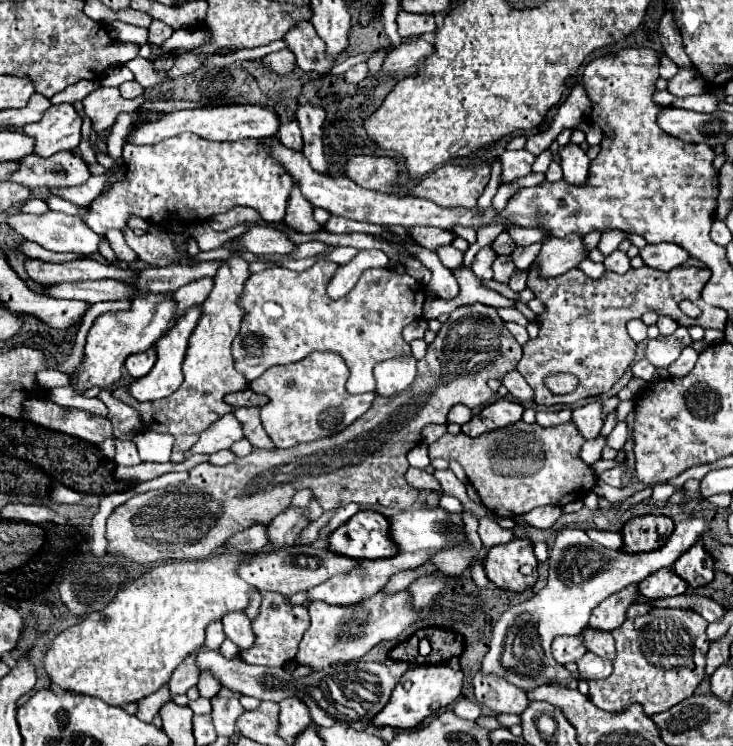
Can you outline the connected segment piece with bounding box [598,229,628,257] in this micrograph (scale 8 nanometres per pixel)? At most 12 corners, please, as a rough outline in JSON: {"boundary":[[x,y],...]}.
{"boundary":[[606,231],[598,251],[608,257],[628,237],[624,231]]}

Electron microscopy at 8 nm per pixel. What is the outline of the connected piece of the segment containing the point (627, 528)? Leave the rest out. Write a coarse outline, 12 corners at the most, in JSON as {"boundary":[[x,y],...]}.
{"boundary":[[662,515],[634,517],[622,527],[622,551],[660,549],[674,529]]}

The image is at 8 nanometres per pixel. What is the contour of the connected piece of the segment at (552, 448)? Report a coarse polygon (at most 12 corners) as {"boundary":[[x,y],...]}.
{"boundary":[[574,423],[444,433],[494,515],[566,505],[596,475]]}

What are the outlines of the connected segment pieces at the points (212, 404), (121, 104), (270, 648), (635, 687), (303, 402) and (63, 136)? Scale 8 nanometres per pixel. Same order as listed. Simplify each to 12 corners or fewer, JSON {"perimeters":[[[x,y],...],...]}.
{"perimeters":[[[234,253],[218,267],[188,341],[184,383],[138,409],[144,429],[176,437],[172,461],[234,409],[244,391],[232,341],[250,277]],[[98,87],[84,99],[92,129],[100,133],[120,113],[134,113],[144,95],[128,101],[114,87]],[[262,593],[252,621],[250,665],[294,661],[310,627],[308,609],[280,593]],[[650,609],[612,631],[610,713],[678,705],[704,679],[708,621]],[[324,351],[250,383],[270,403],[278,449],[330,437],[374,393],[346,391],[348,367]],[[70,103],[52,105],[22,127],[34,155],[50,157],[80,143],[82,121]]]}

